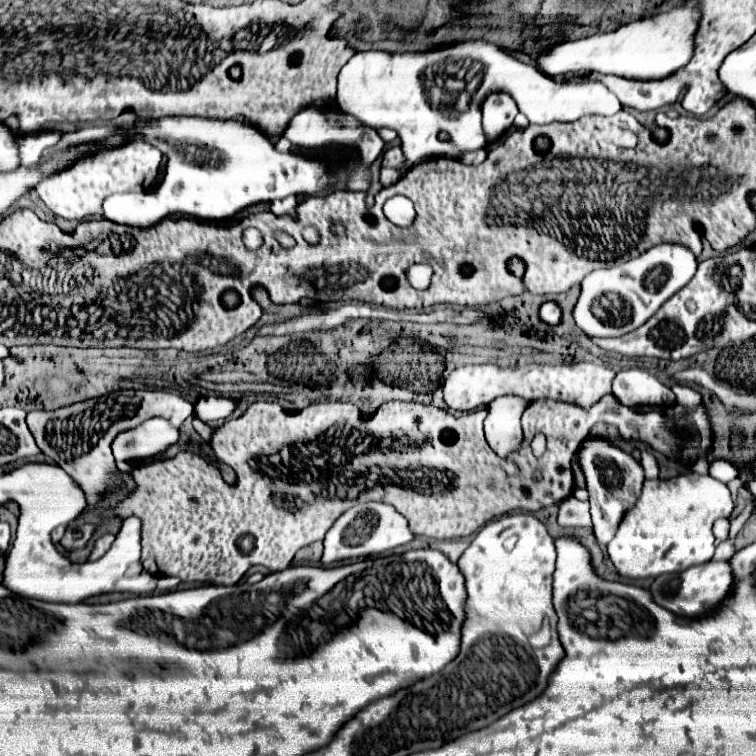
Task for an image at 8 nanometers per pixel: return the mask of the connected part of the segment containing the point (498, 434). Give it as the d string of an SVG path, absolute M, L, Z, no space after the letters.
M501 395L489 403L484 420L485 438L500 457L505 458L519 449L523 438L519 419L529 403L519 395Z

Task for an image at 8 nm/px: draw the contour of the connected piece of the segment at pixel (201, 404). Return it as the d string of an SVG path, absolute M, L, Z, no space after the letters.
M209 395L209 397L201 397L195 403L195 415L209 423L209 421L219 421L225 419L233 413L233 409L237 407L237 403L233 399L227 397L217 397L217 395Z

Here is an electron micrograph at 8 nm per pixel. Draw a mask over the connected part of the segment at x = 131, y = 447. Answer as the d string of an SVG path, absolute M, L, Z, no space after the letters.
M153 417L141 425L123 431L113 441L115 461L141 461L163 453L169 445L177 443L179 429L163 417Z

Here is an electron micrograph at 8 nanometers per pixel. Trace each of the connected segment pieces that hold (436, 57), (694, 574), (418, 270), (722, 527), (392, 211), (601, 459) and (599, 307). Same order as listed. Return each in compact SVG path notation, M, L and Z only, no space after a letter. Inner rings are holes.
M465 41L457 43L449 49L443 51L433 51L433 53L405 53L405 55L389 55L383 51L367 51L367 53L357 53L353 55L345 67L339 73L339 83L337 83L337 97L335 103L345 111L353 113L359 121L365 125L379 129L379 127L393 127L399 133L399 139L403 143L403 155L405 155L405 169L399 167L381 167L379 181L383 187L389 187L397 183L411 167L431 161L437 157L451 157L459 159L461 153L477 151L477 149L487 149L491 141L483 133L481 125L481 103L489 93L495 91L507 91L513 95L513 99L519 105L519 111L529 119L529 123L535 125L547 125L547 123L575 123L587 115L601 115L609 117L621 111L621 103L607 91L601 83L557 83L551 77L545 77L539 73L535 67L525 65L505 53L503 49L495 47L493 43L485 41ZM459 97L469 97L467 105L457 107ZM439 131L447 131L449 139L441 141L437 137Z
M709 561L705 565L695 565L689 567L681 573L671 573L671 575L661 575L657 577L649 591L653 595L653 601L657 605L661 605L663 609L679 615L679 617L701 617L705 613L709 613L711 609L715 609L725 595L729 593L733 583L733 575L731 575L731 567L727 561Z
M413 265L413 267L409 267L407 275L409 275L409 283L415 289L427 289L429 281L431 281L431 267L429 265Z
M719 518L715 521L712 531L717 539L727 539L727 533L730 529L730 520L728 518Z
M395 195L395 197L387 199L383 205L383 213L395 225L411 225L415 221L413 203L411 203L411 199L407 199L403 195Z
M607 437L583 439L577 457L579 457L579 467L581 467L585 481L587 481L595 537L601 545L607 545L615 537L625 511L631 509L635 505L635 501L639 499L641 485L645 481L645 471L635 457L631 457L629 453L619 449Z
M661 243L643 255L609 269L591 271L583 279L581 297L573 317L579 329L591 337L621 337L641 327L657 309L673 297L697 271L697 257L679 243Z

